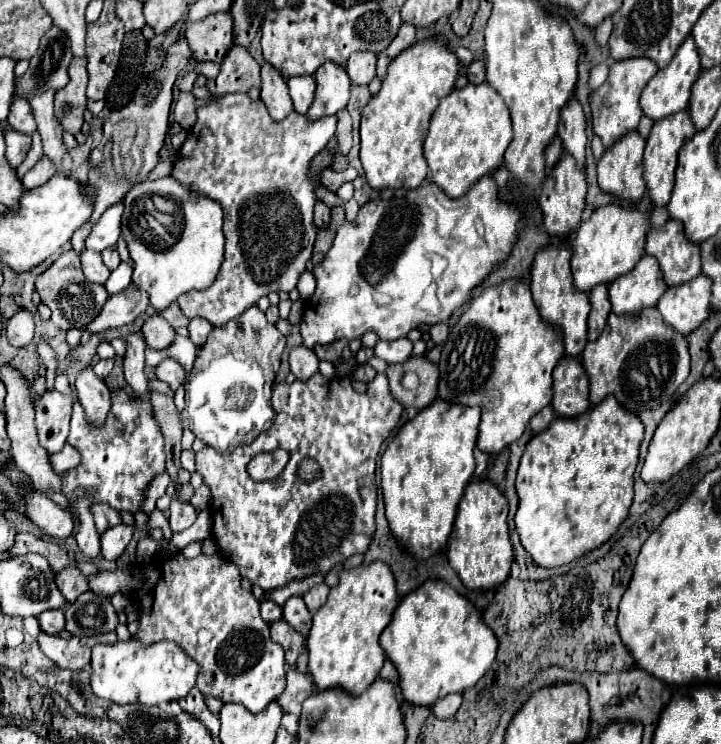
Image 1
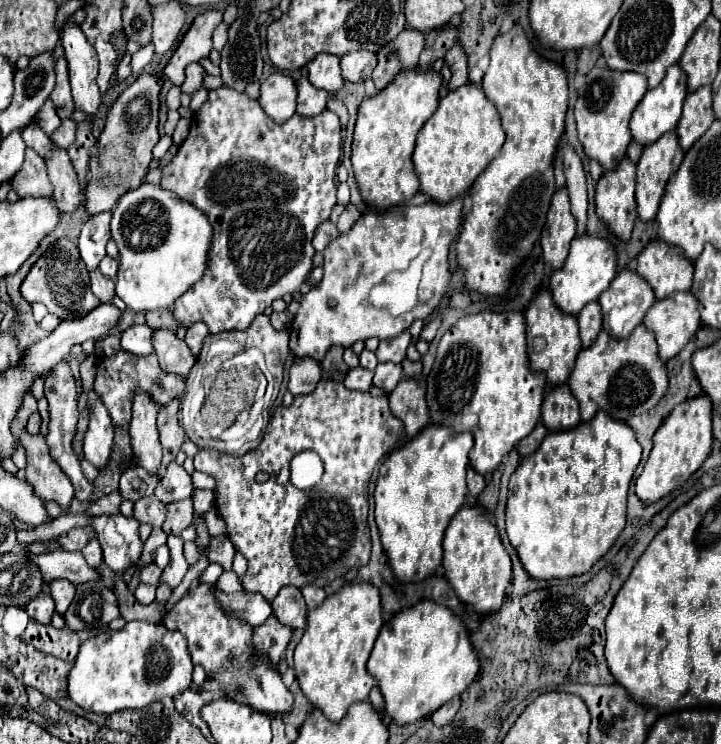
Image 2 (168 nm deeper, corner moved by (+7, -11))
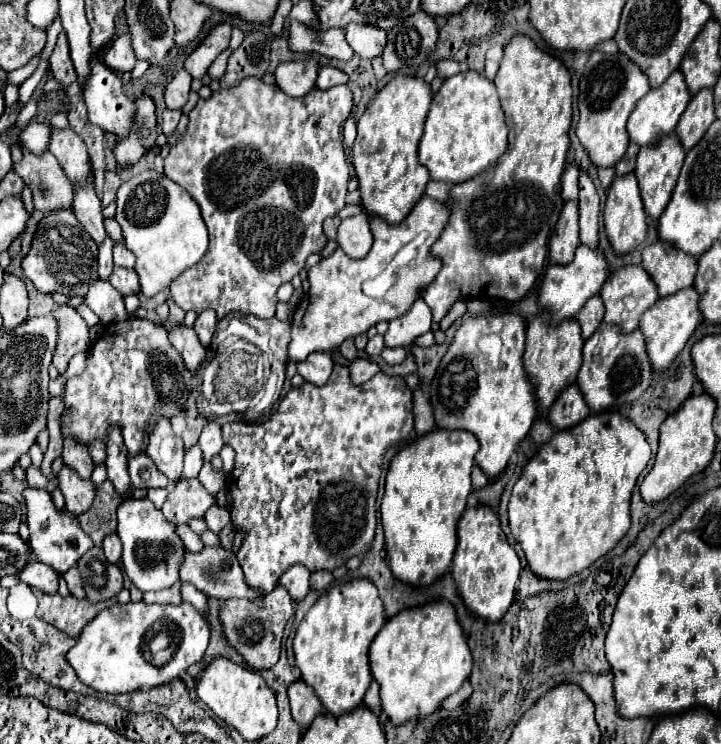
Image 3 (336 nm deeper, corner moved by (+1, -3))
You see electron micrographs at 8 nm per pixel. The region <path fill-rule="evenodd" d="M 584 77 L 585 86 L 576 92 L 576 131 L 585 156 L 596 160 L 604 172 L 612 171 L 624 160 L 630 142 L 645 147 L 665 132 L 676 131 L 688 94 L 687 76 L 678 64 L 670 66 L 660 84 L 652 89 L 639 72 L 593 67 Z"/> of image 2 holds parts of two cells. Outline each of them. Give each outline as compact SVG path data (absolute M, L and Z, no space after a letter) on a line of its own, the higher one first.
M678 64L670 66L660 84L655 88L648 88L645 96L641 99L641 103L635 107L628 125L632 141L645 147L659 140L665 132L676 131L687 94L687 76L685 72L681 70Z
M593 67L585 76L585 86L577 91L575 120L578 140L585 156L596 160L604 172L612 171L626 157L628 144L632 142L629 121L637 104L645 96L648 83L639 72L613 70L609 67Z

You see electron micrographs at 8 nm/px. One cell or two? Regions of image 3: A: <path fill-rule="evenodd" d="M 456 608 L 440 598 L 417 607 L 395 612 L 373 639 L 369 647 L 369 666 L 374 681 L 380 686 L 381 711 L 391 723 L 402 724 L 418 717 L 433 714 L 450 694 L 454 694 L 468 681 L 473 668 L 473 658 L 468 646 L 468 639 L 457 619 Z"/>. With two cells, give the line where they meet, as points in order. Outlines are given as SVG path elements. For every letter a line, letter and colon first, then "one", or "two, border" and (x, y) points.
A: one

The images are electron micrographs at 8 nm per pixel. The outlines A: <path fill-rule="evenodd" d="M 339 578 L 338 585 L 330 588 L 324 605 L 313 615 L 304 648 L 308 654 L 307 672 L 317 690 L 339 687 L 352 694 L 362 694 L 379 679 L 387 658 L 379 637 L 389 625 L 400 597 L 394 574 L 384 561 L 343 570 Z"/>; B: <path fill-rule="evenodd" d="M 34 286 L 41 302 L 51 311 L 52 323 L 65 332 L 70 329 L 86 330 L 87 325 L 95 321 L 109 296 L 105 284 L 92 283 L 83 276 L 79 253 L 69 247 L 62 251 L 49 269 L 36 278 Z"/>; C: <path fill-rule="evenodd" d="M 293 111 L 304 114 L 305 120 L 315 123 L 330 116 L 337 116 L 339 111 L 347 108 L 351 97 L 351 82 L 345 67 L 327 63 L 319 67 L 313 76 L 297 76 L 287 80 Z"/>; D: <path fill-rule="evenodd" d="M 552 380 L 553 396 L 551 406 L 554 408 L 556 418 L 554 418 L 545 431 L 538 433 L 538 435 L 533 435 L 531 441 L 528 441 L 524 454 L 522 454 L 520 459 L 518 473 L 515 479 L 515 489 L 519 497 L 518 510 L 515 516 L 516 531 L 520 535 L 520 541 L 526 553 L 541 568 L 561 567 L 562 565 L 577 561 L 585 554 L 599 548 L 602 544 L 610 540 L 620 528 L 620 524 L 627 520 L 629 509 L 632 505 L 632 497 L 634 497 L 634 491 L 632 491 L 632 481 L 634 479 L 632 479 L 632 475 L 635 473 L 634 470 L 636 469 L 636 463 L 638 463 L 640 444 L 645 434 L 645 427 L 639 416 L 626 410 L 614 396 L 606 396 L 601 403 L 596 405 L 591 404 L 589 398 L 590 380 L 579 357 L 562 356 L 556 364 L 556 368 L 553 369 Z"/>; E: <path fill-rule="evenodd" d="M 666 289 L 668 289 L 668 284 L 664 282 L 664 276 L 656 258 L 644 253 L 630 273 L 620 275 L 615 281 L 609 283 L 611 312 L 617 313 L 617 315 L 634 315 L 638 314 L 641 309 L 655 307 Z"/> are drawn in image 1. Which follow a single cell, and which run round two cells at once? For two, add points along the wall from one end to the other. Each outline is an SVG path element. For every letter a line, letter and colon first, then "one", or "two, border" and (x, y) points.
A: one
B: one
C: two, border (313, 76), (315, 88), (311, 103), (305, 114)
D: two, border (591, 404), (577, 416), (556, 416)
E: one

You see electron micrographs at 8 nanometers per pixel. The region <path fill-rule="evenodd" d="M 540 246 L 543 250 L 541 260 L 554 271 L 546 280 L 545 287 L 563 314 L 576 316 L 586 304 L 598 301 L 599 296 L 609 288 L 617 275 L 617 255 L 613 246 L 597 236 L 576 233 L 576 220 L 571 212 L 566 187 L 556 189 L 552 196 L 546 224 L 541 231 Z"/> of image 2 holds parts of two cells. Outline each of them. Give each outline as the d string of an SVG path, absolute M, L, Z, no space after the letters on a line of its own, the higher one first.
M566 187L556 189L552 196L546 224L541 231L541 260L553 271L565 264L570 244L576 238L576 220L571 212L569 193Z
M588 233L577 234L570 244L565 264L551 274L545 282L545 287L549 290L553 302L561 313L576 316L586 304L598 301L602 292L609 288L617 272L616 250L611 244Z

